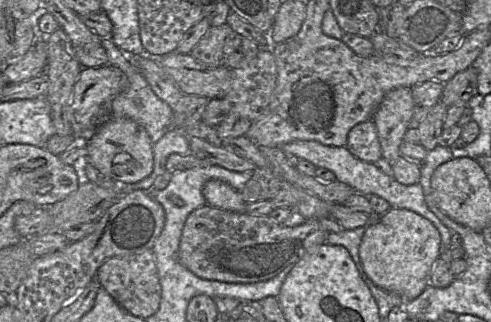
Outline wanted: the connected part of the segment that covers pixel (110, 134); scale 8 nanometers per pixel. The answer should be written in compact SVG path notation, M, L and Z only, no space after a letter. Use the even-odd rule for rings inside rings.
M114 118L103 124L86 142L86 160L116 183L136 183L153 170L153 143L143 126L128 118Z

